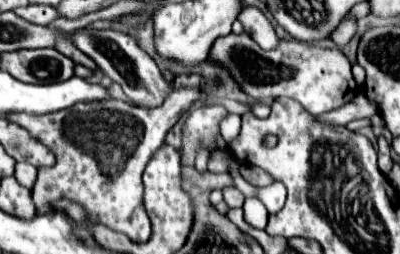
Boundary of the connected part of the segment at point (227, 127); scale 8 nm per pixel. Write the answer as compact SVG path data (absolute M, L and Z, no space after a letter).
M227 115L221 121L221 135L223 135L227 145L229 145L229 141L233 141L233 137L237 137L239 129L241 129L241 117L239 115Z

